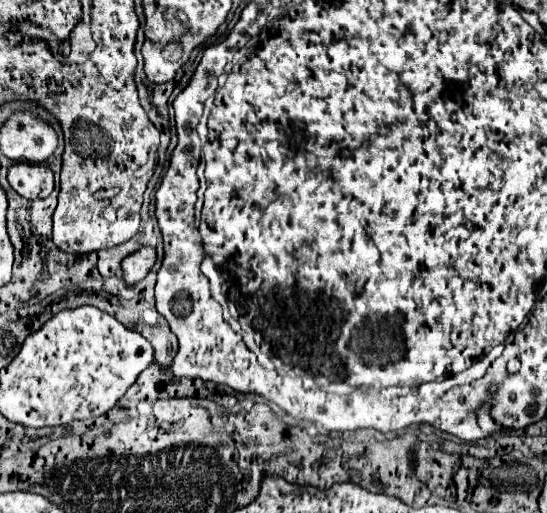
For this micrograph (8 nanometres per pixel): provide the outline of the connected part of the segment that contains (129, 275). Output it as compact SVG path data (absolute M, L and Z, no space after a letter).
M143 246L139 250L135 250L133 254L129 254L123 260L123 278L125 282L131 286L139 280L143 280L147 276L147 272L153 268L157 260L157 252L153 246Z

